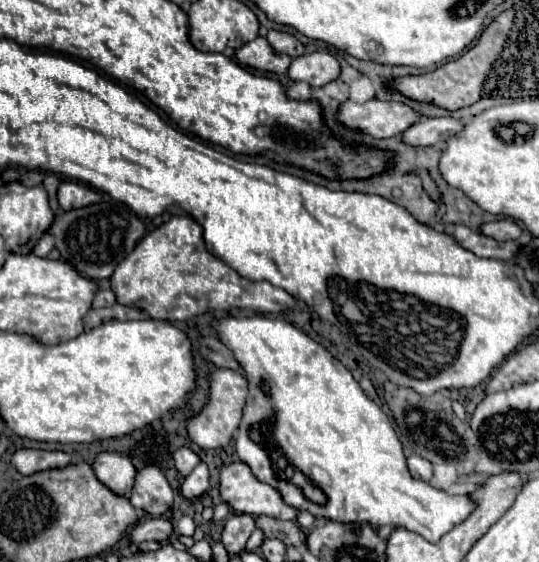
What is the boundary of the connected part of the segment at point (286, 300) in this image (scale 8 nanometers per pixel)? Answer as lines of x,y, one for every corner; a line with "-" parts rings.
174,216
170,222
148,232
116,266
110,278
110,290
116,294
118,304
144,310
150,318
168,322
186,320
208,310
252,310
276,314
296,304
286,290
276,288
270,282
250,282
212,256
204,246
202,228
190,216

